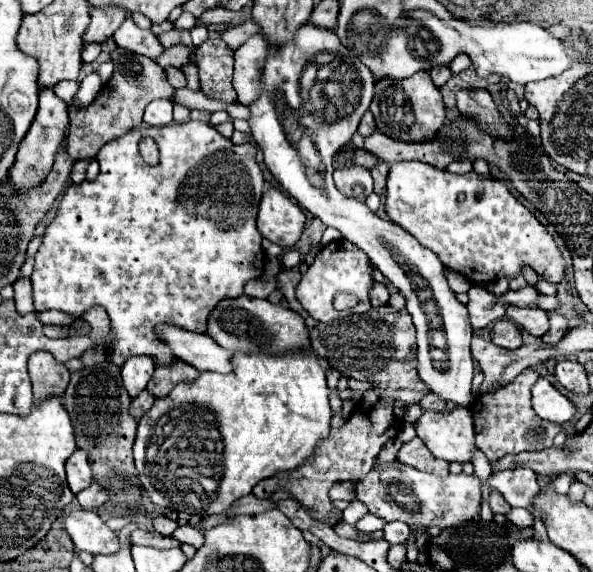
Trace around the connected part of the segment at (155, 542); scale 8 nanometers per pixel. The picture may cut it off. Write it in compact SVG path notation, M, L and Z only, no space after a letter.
M136 530L132 534L132 544L142 544L142 546L152 546L152 548L180 548L180 542L176 538L160 536L156 532L146 532L146 530Z

